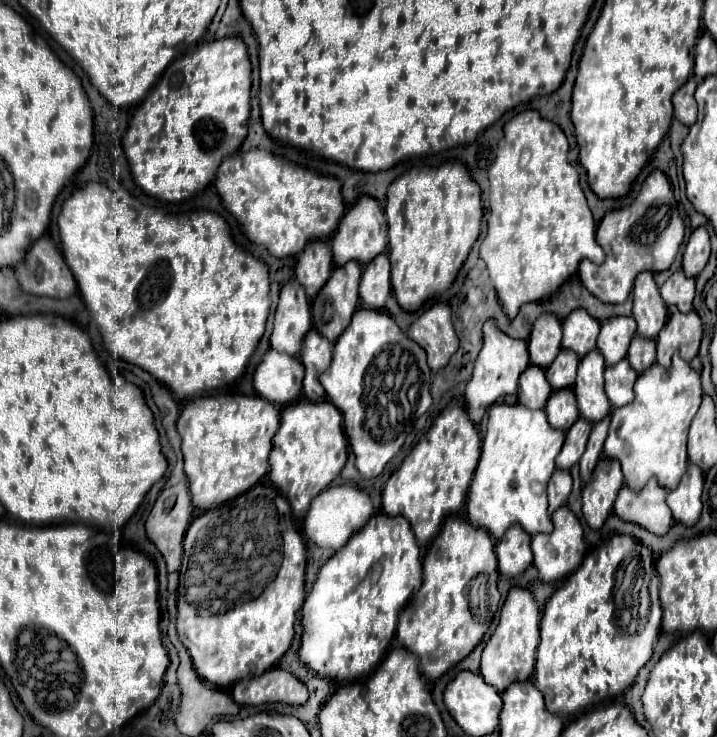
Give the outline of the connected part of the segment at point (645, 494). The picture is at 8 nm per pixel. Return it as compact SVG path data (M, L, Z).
M648 480L648 484L636 492L622 486L614 504L614 512L628 522L636 522L646 530L662 536L674 522L670 508L664 502L666 488L660 488L658 480Z

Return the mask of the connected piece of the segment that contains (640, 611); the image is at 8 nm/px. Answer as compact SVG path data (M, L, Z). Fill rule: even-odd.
M612 536L592 548L580 568L562 582L548 598L540 624L540 646L536 656L536 686L544 694L546 708L554 714L570 716L586 706L620 696L636 678L638 670L650 660L654 642L660 634L662 606L658 600L658 574L650 548L632 536Z

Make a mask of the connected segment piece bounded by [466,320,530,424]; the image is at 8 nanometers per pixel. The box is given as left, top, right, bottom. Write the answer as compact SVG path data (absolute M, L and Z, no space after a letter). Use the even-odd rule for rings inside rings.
M488 320L484 324L484 346L474 362L474 374L466 384L466 404L470 418L478 424L488 408L502 396L514 394L518 388L518 376L530 366L530 356L528 356L528 342L516 340L502 332L496 324L496 320Z

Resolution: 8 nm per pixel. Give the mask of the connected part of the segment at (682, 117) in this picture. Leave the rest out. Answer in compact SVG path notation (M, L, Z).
M692 76L676 94L674 94L674 118L678 118L682 124L692 126L696 122L696 102L694 102L694 90L696 90L696 78Z

